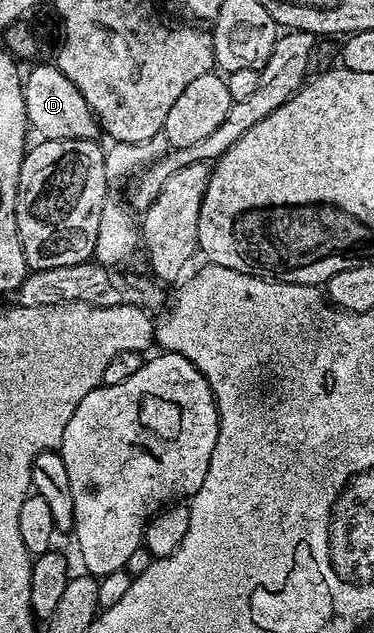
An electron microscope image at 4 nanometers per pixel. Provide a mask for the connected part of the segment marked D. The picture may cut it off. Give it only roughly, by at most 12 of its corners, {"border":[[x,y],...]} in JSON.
{"border":[[57,66],[24,76],[31,129],[44,140],[94,140],[100,125]]}

